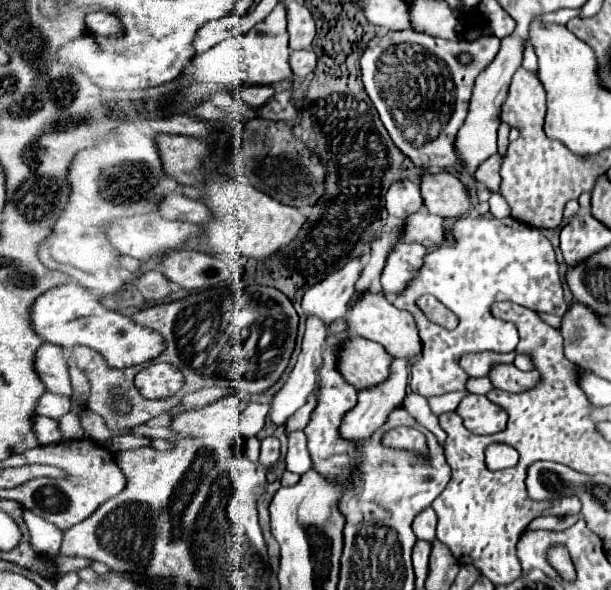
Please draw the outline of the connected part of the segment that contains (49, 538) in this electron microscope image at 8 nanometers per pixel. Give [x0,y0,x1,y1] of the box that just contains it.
[24,511,64,555]

